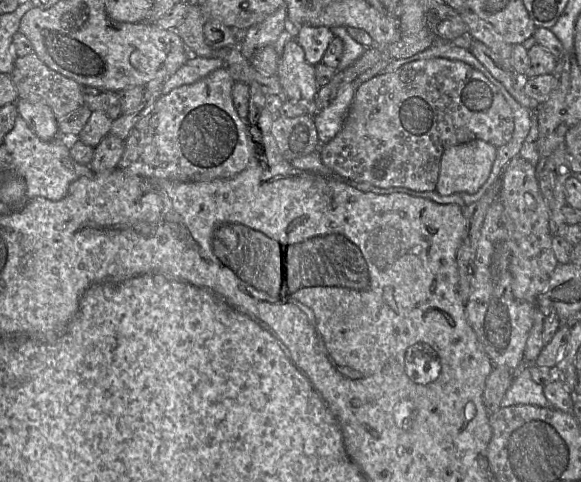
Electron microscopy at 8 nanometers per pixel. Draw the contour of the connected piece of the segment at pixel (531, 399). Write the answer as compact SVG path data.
M518 366L513 372L511 384L498 407L504 408L512 405L534 405L542 408L552 408L544 395L543 386L536 384L531 379L528 366Z

